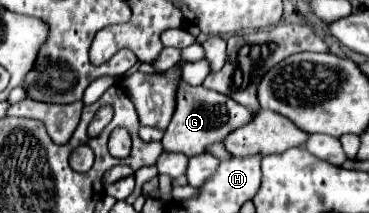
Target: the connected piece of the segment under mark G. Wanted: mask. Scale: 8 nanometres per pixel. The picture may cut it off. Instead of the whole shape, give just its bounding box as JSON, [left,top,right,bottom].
[162,81,252,157]

